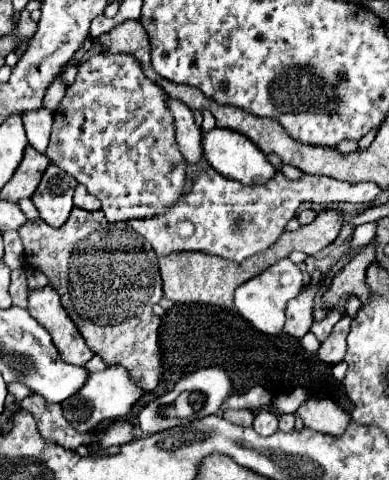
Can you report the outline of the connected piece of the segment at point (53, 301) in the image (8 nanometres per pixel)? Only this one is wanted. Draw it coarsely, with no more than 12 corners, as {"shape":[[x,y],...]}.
{"shape":[[51,286],[31,290],[27,310],[65,362],[95,356]]}

